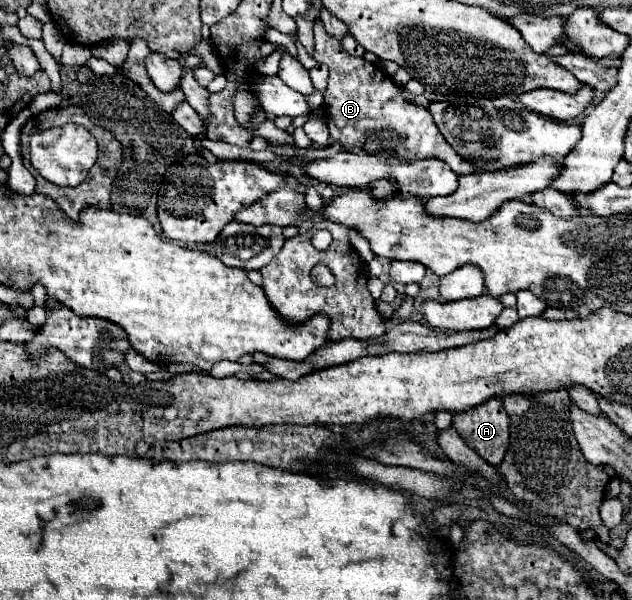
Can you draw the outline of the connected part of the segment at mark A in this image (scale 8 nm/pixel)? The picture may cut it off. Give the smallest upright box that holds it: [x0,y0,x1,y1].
[452,398,510,466]

